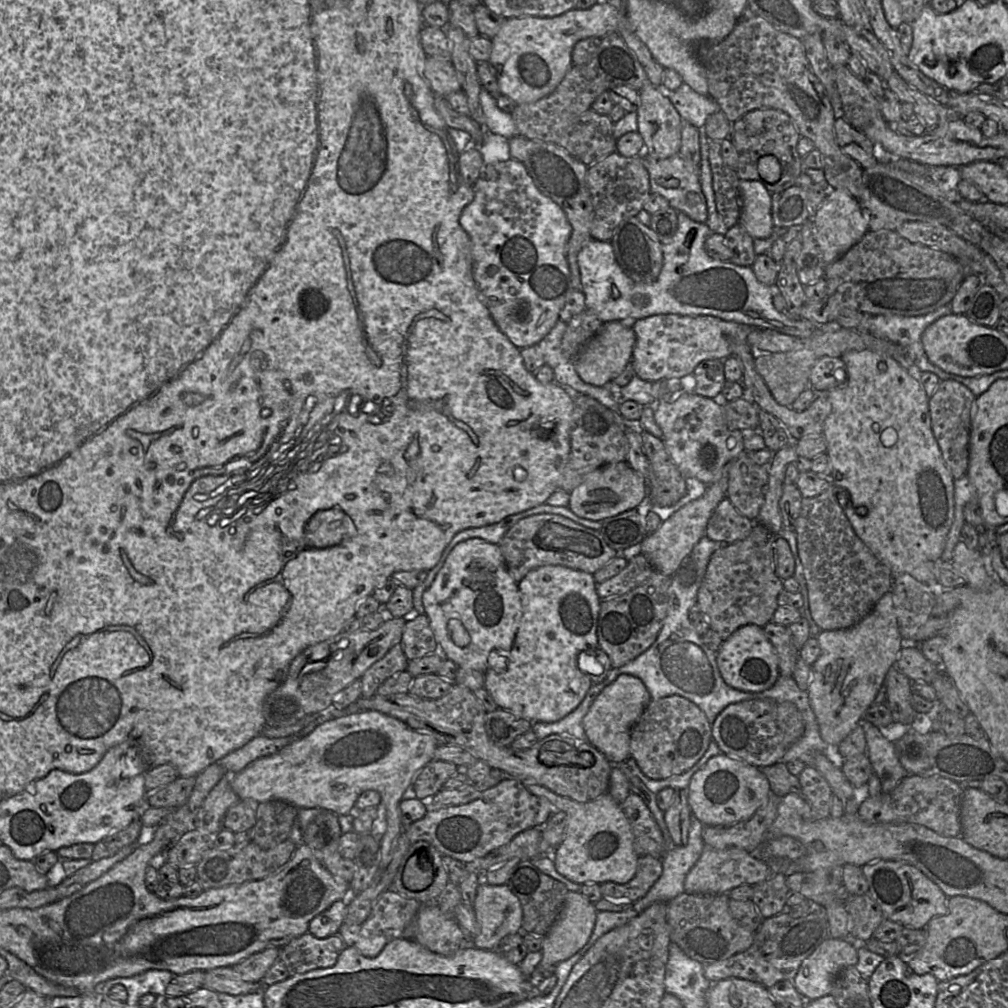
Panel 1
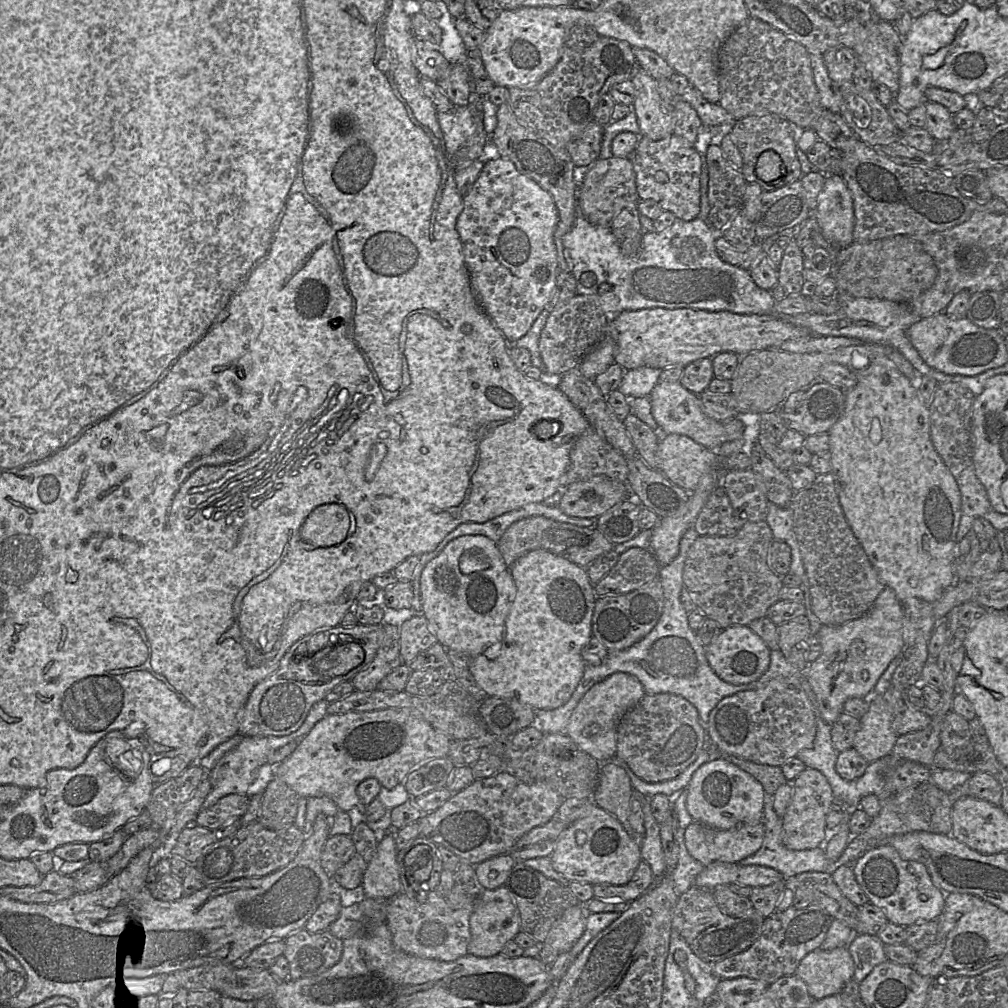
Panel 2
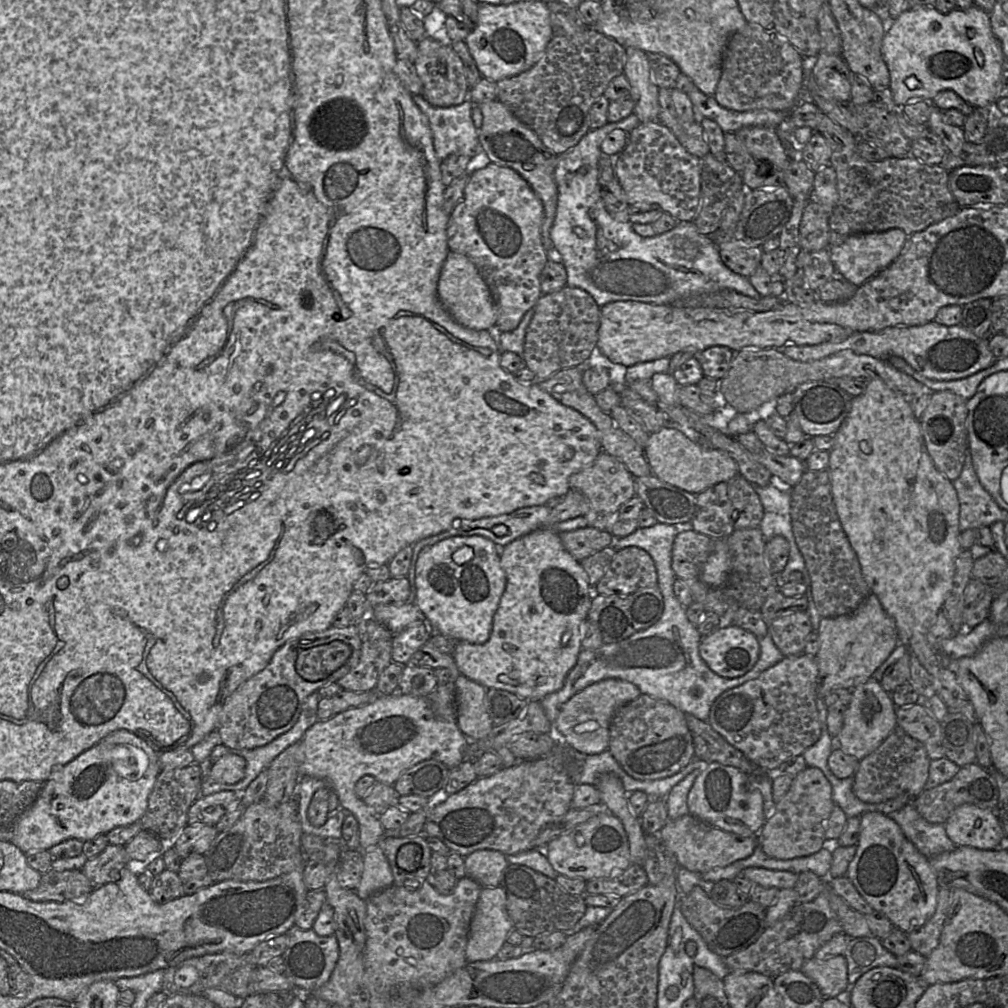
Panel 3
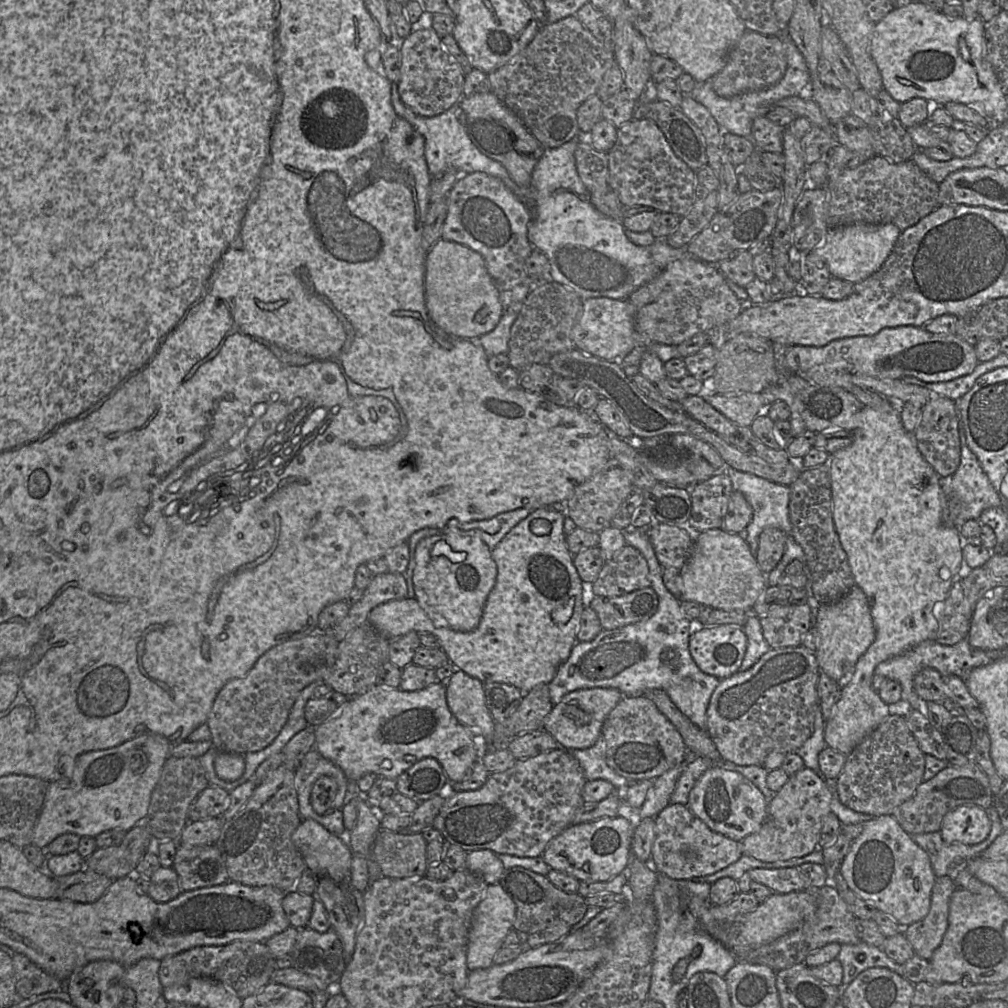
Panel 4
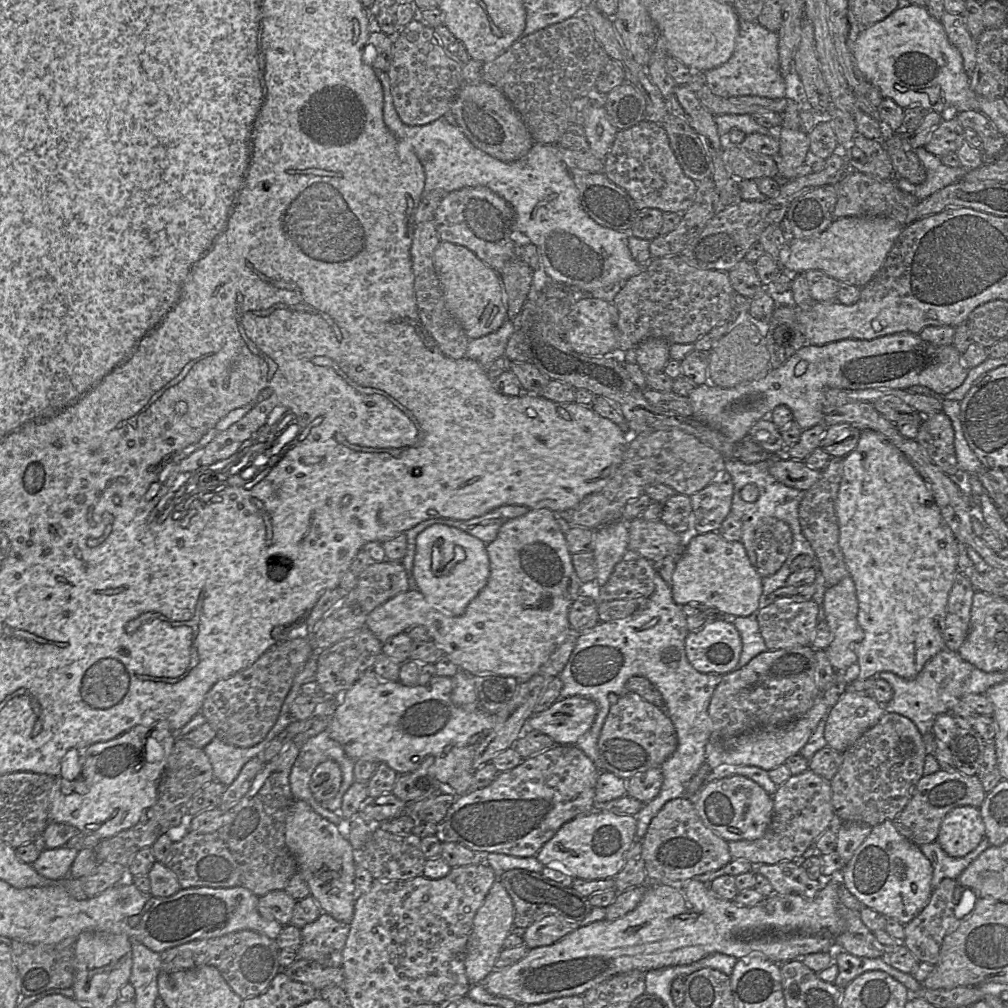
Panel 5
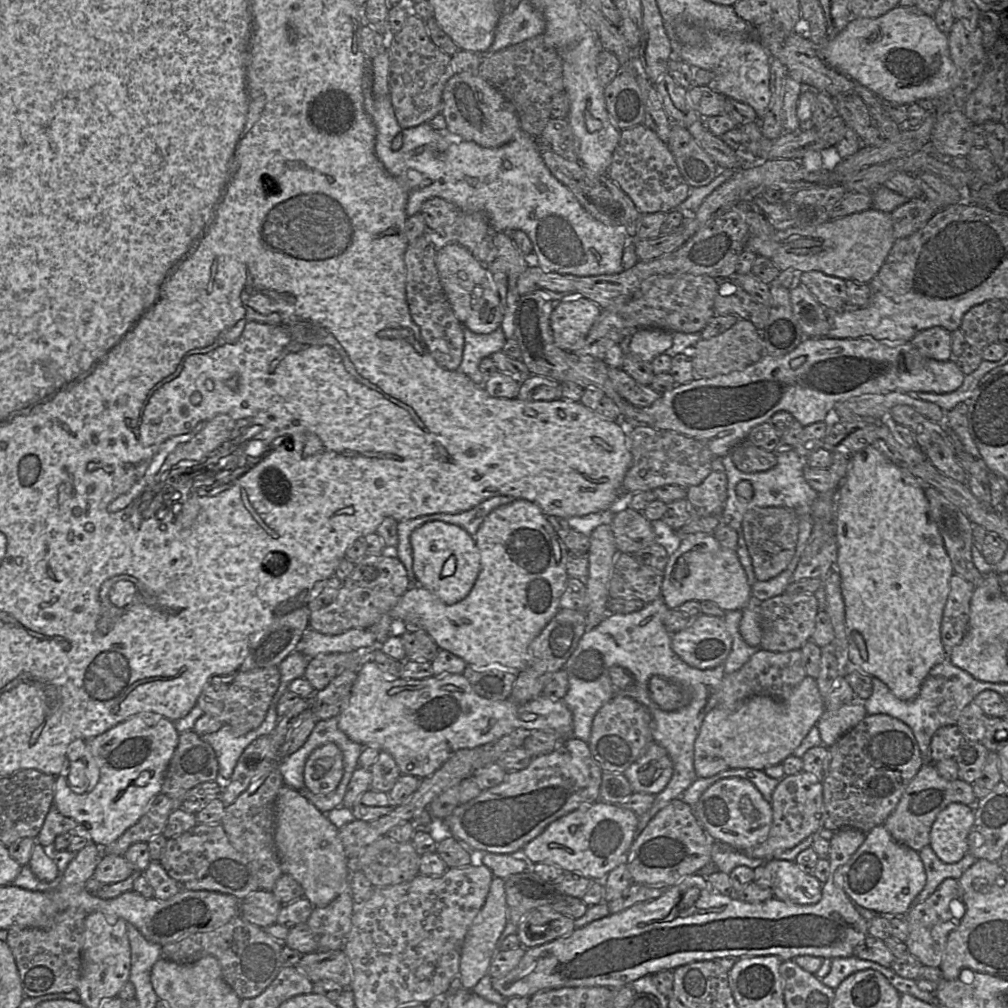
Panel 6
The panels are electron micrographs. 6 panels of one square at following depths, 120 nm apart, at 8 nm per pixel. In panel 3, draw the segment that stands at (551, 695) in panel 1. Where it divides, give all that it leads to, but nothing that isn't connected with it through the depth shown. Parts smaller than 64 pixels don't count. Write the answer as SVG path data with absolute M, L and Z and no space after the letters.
M554 528L537 529L500 548L500 565L506 574L506 587L493 617L492 631L489 639L484 644L471 644L466 641L458 641L455 644L452 656L460 674L481 684L486 689L501 689L516 694L528 701L541 701L547 694L556 692L563 687L566 676L577 663L579 653L582 650L581 640L583 638L584 625L588 621L588 612L591 607L594 586L589 584L587 574L580 562L565 549L559 532Z

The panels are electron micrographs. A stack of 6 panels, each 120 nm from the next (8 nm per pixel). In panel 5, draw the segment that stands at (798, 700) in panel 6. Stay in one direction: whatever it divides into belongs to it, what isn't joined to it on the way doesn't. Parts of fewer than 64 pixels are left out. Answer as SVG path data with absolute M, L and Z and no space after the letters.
M820 692L814 705L801 718L785 727L756 731L732 738L711 736L705 748L705 761L711 770L721 765L746 765L757 766L768 772L785 764L789 757L800 752L814 733L818 723L826 718L829 709Z

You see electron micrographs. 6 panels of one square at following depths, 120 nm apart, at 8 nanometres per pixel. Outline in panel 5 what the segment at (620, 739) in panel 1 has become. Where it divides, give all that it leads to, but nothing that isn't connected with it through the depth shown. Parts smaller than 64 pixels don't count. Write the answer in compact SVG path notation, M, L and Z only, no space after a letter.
M571 696L558 699L548 709L531 715L526 723L529 729L539 730L550 736L555 744L573 745L591 728L596 714L597 705L594 701L581 696Z

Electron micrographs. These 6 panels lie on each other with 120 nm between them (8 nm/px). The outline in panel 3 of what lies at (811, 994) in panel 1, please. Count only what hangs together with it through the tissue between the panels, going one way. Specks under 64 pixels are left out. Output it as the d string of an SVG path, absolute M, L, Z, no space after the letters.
M844 955L826 960L813 957L802 965L800 971L817 985L825 999L843 996L850 989L847 979L847 961Z

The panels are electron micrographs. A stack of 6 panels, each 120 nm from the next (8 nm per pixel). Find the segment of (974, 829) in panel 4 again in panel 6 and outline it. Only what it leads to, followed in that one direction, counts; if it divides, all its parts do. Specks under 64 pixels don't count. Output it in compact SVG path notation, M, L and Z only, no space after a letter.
M951 803L937 815L930 831L930 847L944 863L960 861L969 851L968 836L974 824L974 807L962 803Z

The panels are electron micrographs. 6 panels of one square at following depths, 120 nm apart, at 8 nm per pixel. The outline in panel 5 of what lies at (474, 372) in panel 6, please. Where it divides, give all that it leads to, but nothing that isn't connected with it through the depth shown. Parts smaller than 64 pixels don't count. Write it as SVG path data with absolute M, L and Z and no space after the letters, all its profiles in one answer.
M507 319L501 327L485 336L469 339L465 357L477 361L484 370L497 358L503 357L507 343L516 330L516 324Z

